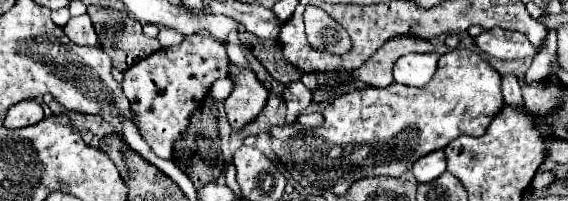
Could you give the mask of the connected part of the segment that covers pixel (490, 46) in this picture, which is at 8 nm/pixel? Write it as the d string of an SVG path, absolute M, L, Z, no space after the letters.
M492 28L484 30L480 36L472 38L474 46L478 46L488 56L494 56L498 60L514 60L514 58L534 58L538 54L538 48L520 32Z

